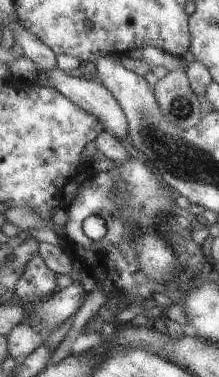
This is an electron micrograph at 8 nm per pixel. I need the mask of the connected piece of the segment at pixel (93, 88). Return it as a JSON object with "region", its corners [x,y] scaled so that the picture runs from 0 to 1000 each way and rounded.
{"region":[[[260,180],[210,188],[210,199],[242,233],[425,305],[475,347],[543,377],[575,363],[584,326],[543,273],[443,212],[333,204]]]}

